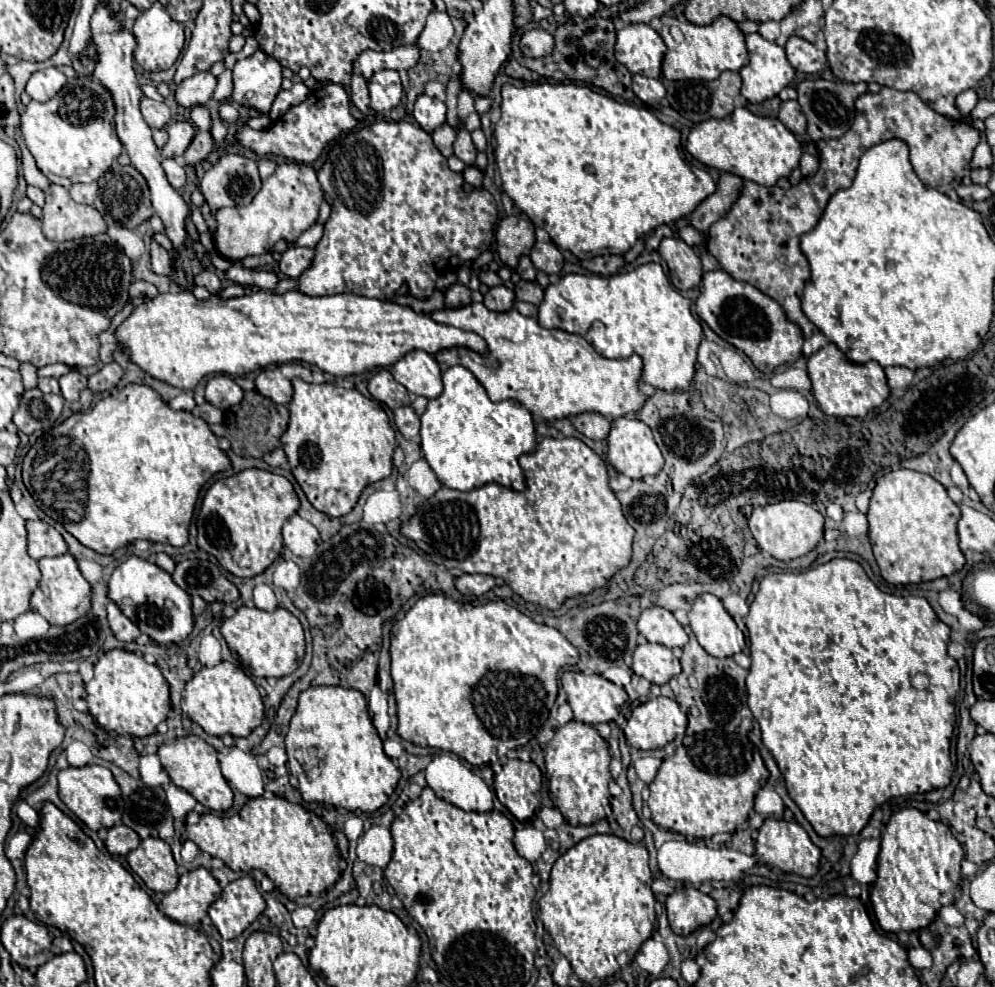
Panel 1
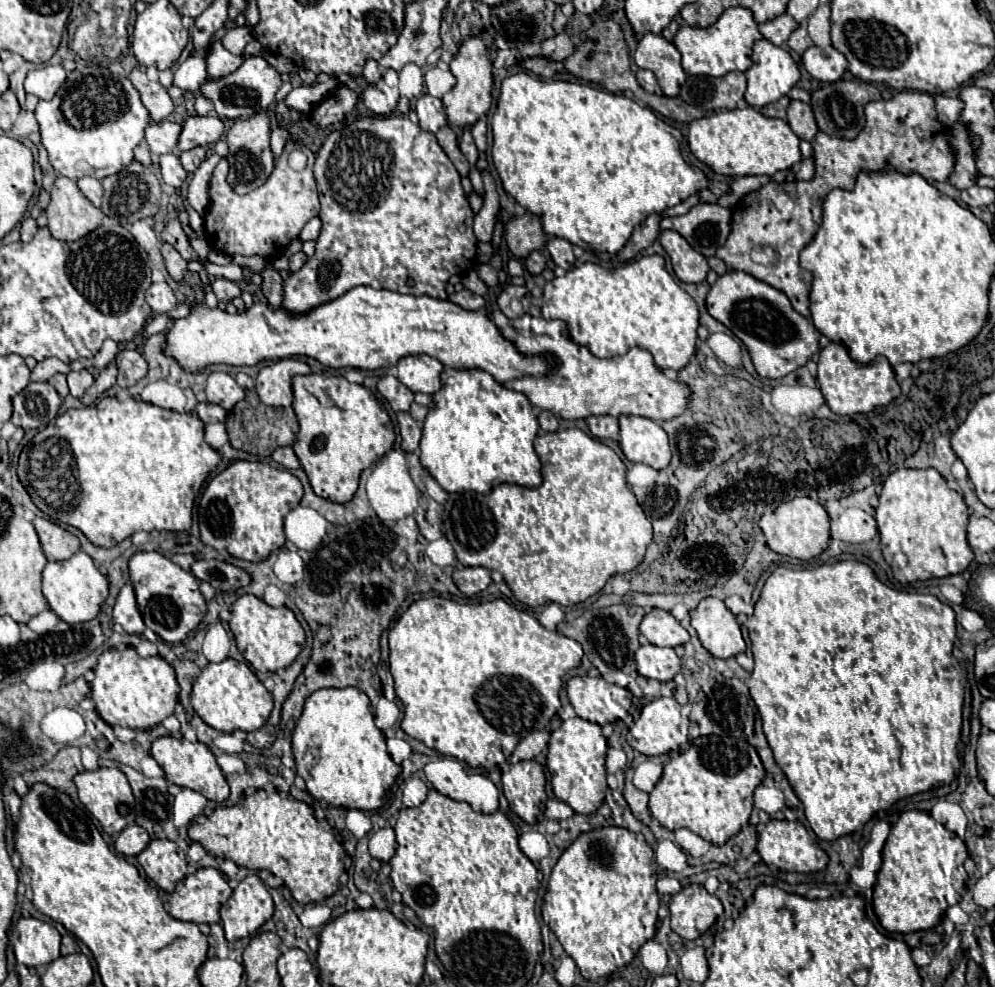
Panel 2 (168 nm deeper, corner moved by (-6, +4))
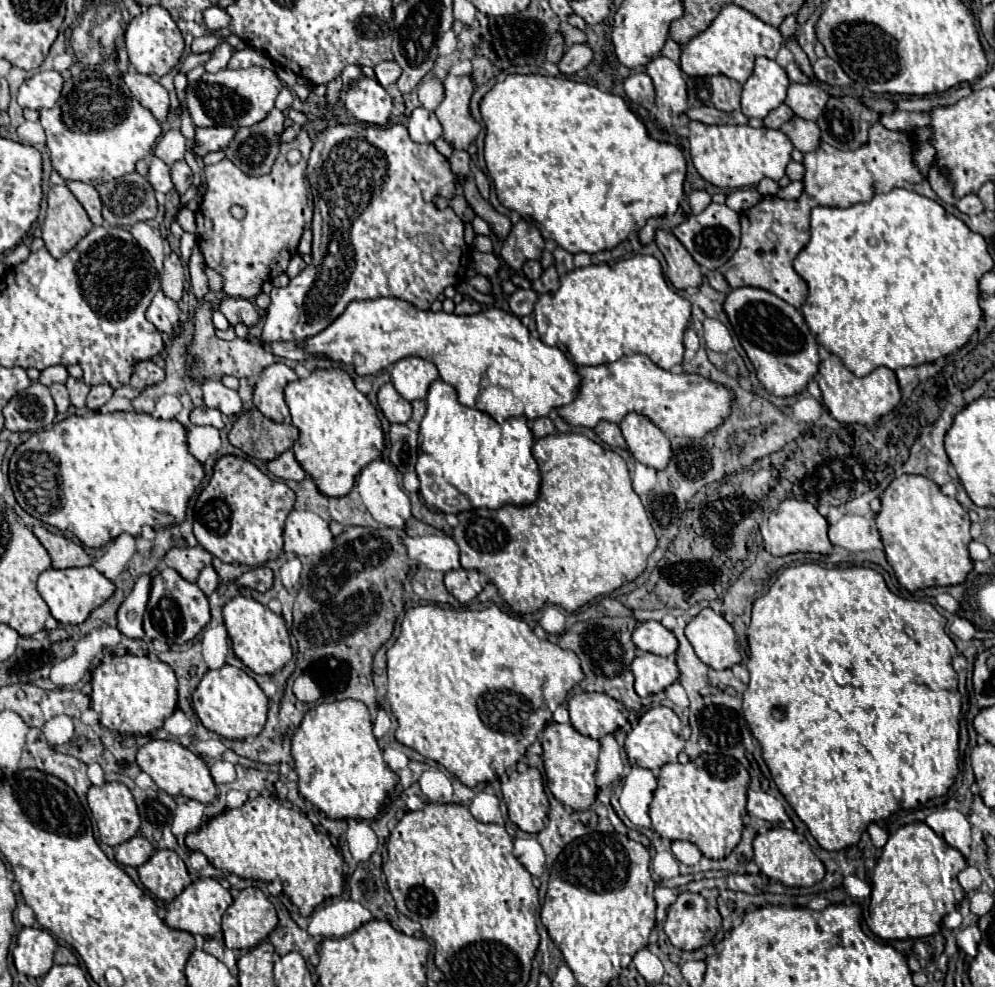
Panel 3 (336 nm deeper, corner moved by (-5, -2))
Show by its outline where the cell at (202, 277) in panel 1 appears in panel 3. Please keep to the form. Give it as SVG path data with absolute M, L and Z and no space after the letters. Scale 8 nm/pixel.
M222 297L220 301L220 311L224 313L224 317L236 325L236 323L244 323L248 327L256 325L258 321L258 311L256 307L242 297Z

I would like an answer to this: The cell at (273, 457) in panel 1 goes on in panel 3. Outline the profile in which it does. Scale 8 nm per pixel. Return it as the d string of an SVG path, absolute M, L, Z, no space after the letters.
M284 451L276 461L270 461L266 467L270 473L274 473L278 479L284 479L284 481L288 481L288 479L302 481L306 477L304 469L298 465L292 451Z

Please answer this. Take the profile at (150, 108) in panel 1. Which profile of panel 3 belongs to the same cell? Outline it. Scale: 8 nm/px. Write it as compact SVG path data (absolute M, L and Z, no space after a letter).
M126 73L124 81L142 107L146 107L158 121L166 119L166 115L170 112L169 93L158 81L142 73Z

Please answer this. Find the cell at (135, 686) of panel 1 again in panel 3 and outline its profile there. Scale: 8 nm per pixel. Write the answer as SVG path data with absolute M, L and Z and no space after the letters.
M114 655L102 659L92 671L92 695L90 707L98 713L100 723L122 735L148 735L162 727L178 701L178 681L170 665L162 663L157 656Z

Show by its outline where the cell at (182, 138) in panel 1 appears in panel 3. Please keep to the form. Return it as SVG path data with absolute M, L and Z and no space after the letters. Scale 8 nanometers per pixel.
M196 127L196 137L192 141L192 153L204 157L210 151L222 151L234 137L232 127Z

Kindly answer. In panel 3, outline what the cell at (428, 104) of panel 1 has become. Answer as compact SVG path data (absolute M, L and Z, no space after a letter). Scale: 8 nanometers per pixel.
M416 107L410 115L408 131L416 143L434 143L442 135L442 125L436 119L434 111L428 111L424 107Z

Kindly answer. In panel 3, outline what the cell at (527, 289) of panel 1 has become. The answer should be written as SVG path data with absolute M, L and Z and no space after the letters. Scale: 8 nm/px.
M550 265L548 269L544 269L540 281L534 281L534 283L532 283L532 289L534 289L538 295L542 295L544 291L546 291L546 293L556 291L558 285L560 285L560 283L558 283L558 273L556 273L554 265Z

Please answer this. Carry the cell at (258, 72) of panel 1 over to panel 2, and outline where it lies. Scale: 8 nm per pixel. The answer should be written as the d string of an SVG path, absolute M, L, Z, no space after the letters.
M247 57L243 61L243 65L237 71L233 71L231 75L225 75L219 79L205 79L201 83L199 91L203 97L213 101L215 113L219 117L239 119L239 117L251 117L251 115L267 109L273 103L279 87L281 87L279 73L263 57Z

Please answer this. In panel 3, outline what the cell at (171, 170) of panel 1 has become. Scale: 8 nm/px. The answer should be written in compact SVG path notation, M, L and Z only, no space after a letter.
M152 157L152 161L150 161L148 179L150 179L152 187L160 193L168 193L168 191L174 189L174 183L172 183L172 177L170 177L170 167L164 161L160 161L158 157Z

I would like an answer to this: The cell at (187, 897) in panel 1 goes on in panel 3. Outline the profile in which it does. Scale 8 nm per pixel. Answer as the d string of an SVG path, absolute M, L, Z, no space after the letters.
M198 879L168 903L166 923L174 929L182 929L192 935L198 933L202 937L214 937L216 933L220 933L220 921L230 903L232 903L230 891L224 889L216 879Z

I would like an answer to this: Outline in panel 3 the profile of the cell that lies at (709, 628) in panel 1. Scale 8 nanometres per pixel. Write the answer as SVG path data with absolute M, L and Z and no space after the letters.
M710 607L686 625L686 637L700 661L712 669L728 669L742 661L732 625Z

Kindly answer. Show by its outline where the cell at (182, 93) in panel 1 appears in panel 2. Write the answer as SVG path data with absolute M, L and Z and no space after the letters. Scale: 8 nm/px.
M221 39L213 43L213 47L207 53L207 71L209 71L209 77L215 77L215 79L233 73L235 69L239 69L241 63L243 63L243 55L233 55L227 49L223 49Z

